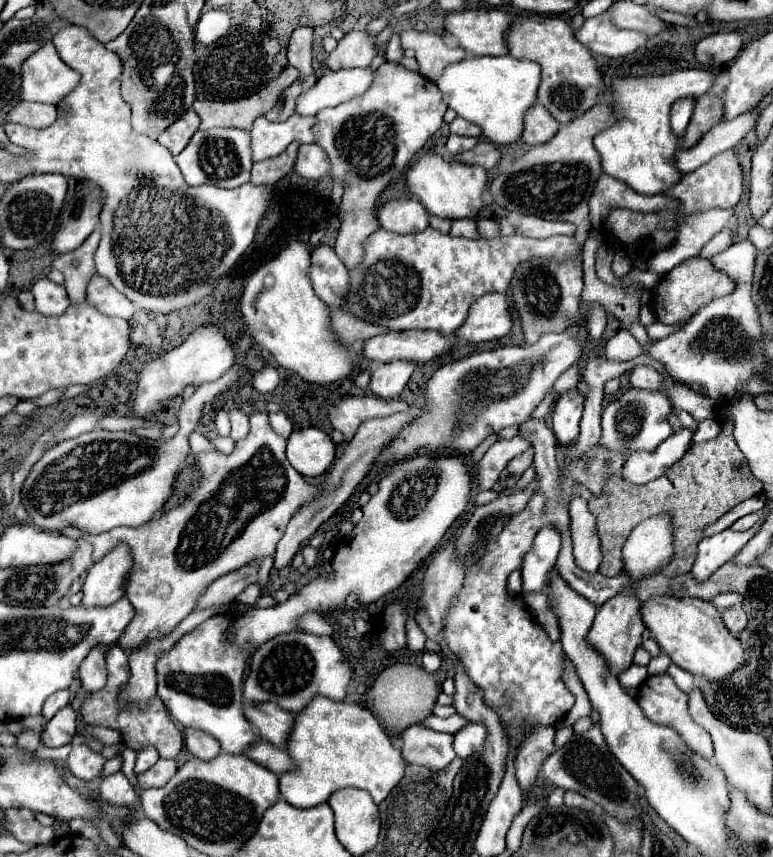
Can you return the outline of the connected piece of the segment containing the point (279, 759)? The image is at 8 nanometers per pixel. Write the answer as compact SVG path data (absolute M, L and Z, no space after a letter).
M258 741L258 743L254 743L254 745L246 751L246 755L248 755L252 761L260 763L262 767L270 769L270 771L276 773L276 775L286 773L288 769L294 769L292 759L288 757L288 753L286 753L284 749L280 749L280 747L276 747L276 745L270 745L268 741Z

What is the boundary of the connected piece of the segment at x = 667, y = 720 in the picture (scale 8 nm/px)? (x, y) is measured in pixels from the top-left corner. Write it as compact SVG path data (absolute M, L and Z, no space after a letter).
M662 673L662 675L654 675L654 677L648 677L642 687L640 687L640 693L638 693L638 703L644 711L644 715L648 719L652 719L654 723L660 723L660 725L670 725L674 727L682 739L688 743L688 747L694 751L694 753L700 753L708 759L712 759L712 739L708 735L708 731L700 725L696 725L688 713L688 695L676 687L674 679L668 675L668 673Z

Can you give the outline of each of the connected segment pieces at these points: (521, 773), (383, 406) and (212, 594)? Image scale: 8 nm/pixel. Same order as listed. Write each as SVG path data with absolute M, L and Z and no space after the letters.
M554 727L534 729L524 739L516 755L516 777L524 795L530 795L538 783L536 779L540 773L540 765L544 763L544 757L548 757L548 753L552 753L554 749L554 733L556 733Z
M360 395L360 397L346 397L338 405L332 405L328 411L328 417L334 429L344 433L344 443L348 443L356 433L358 425L364 423L366 419L388 417L406 409L408 409L408 403L398 399L384 401L372 395Z
M258 565L252 567L244 567L238 571L232 571L224 577L218 577L208 589L206 593L200 595L194 611L198 609L208 609L210 605L230 605L236 595L248 585L248 583L256 583L258 581Z

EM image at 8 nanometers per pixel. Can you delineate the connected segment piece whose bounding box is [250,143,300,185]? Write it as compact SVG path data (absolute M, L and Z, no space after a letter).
M300 143L288 145L288 149L284 153L276 155L276 157L270 157L268 161L254 163L250 181L254 185L272 185L272 183L278 183L280 179L284 179L294 169L298 147L300 147Z

